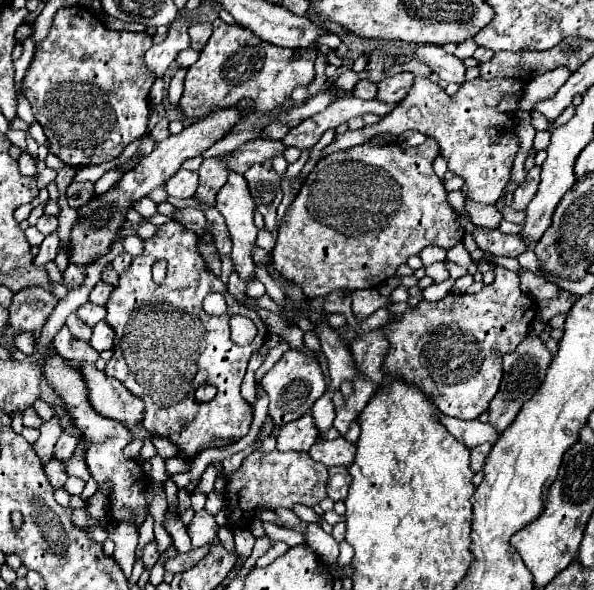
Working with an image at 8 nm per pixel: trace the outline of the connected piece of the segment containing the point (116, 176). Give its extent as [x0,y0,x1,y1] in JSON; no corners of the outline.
[92,169,123,198]

